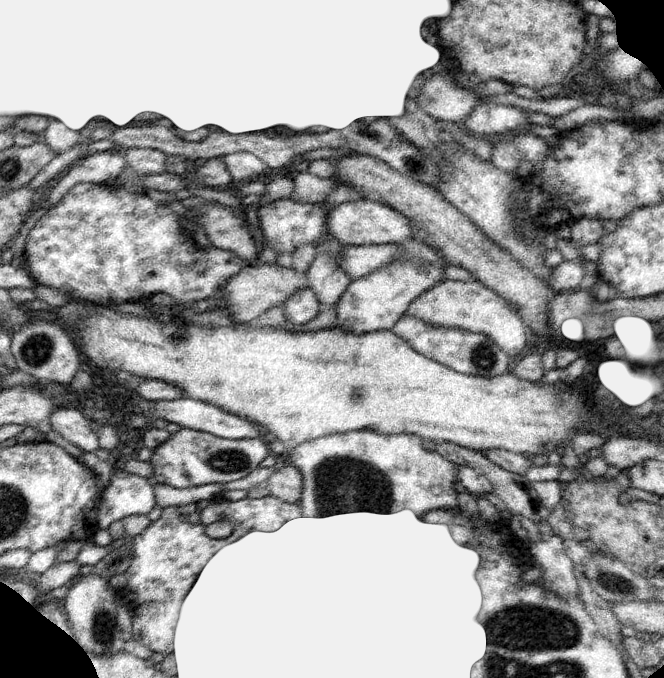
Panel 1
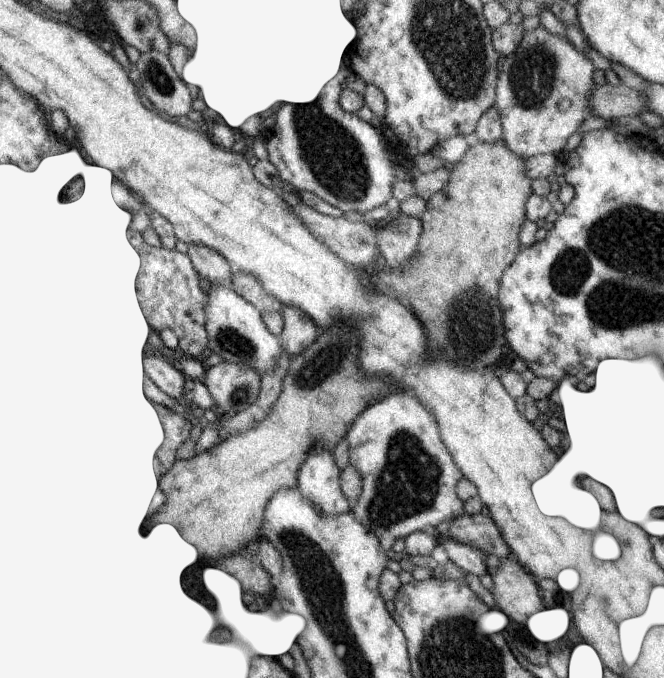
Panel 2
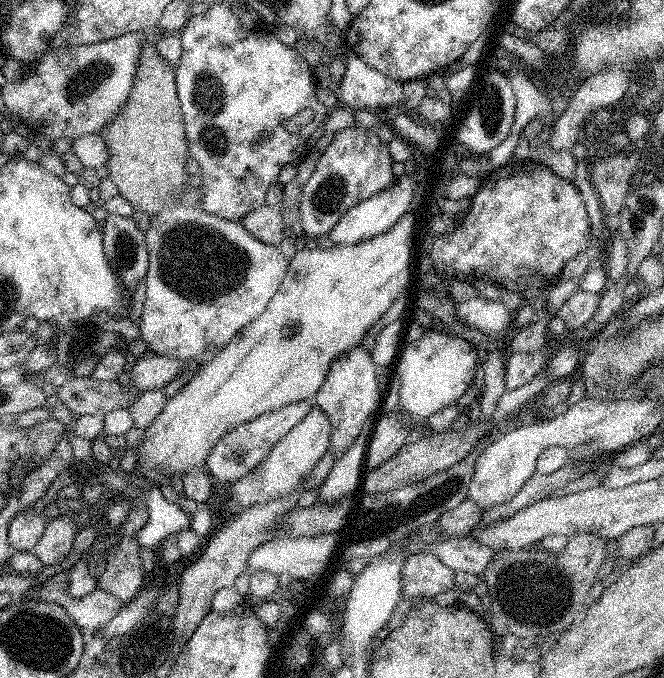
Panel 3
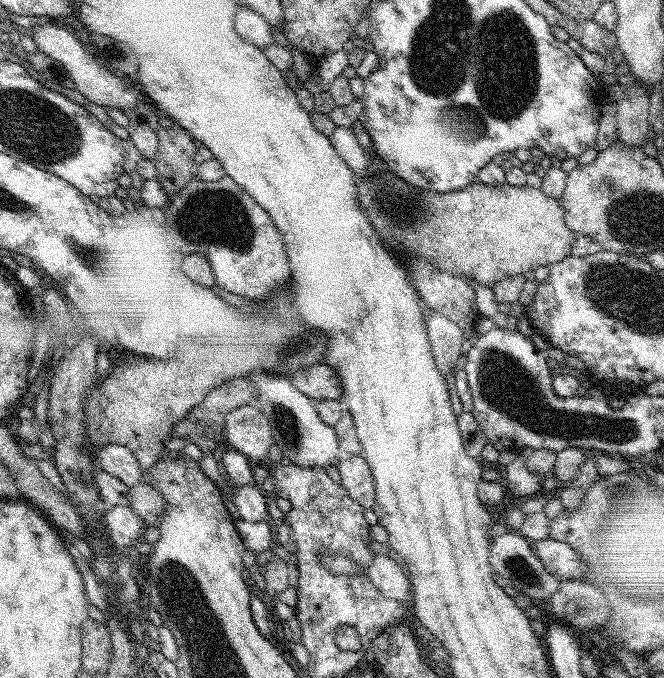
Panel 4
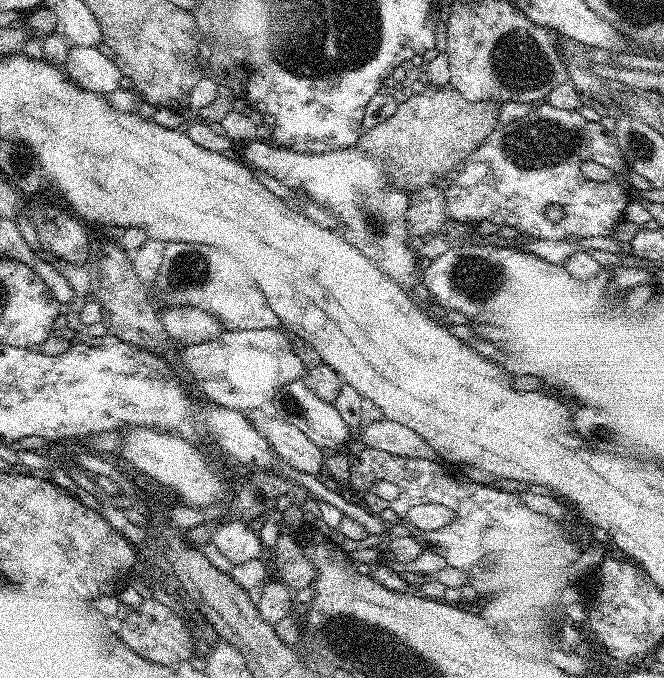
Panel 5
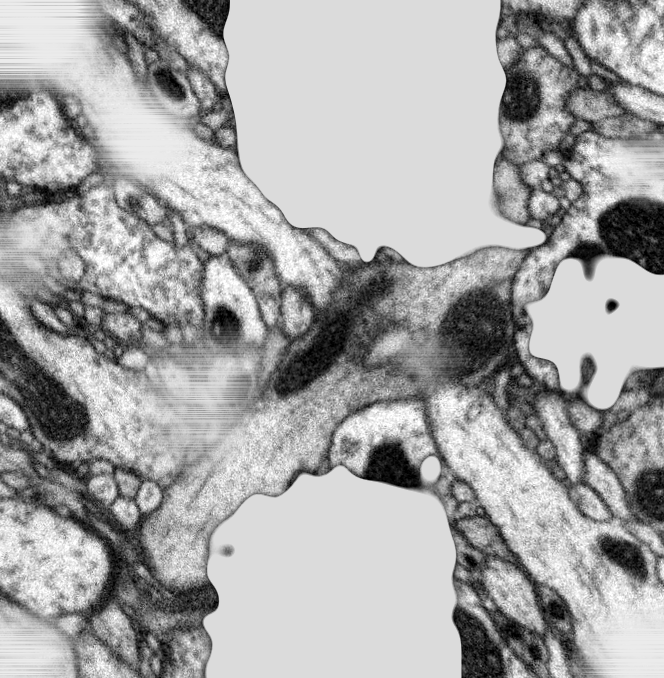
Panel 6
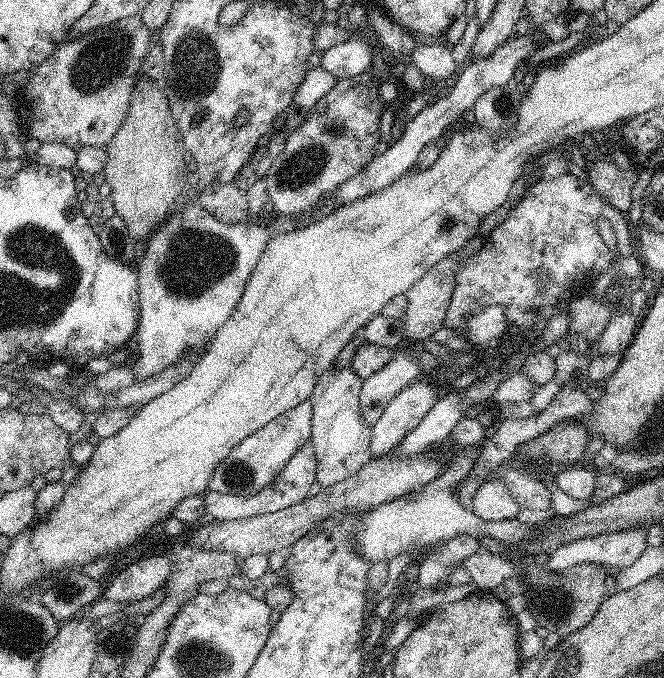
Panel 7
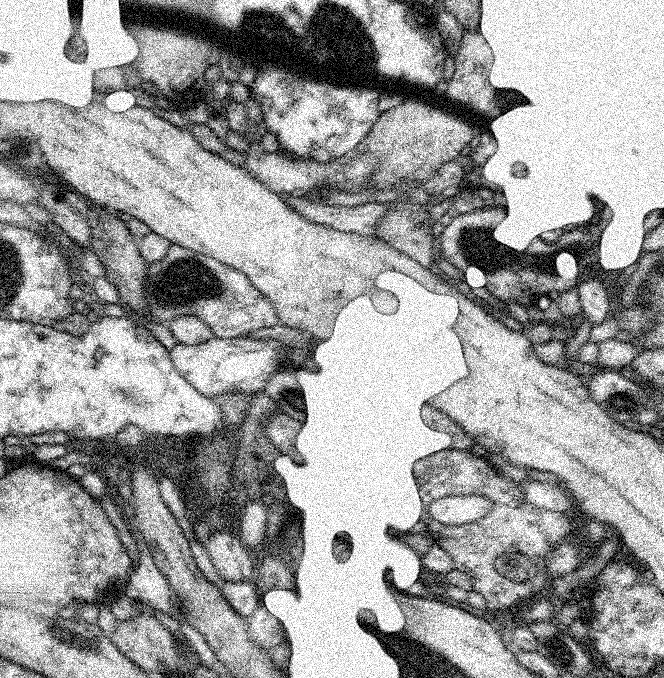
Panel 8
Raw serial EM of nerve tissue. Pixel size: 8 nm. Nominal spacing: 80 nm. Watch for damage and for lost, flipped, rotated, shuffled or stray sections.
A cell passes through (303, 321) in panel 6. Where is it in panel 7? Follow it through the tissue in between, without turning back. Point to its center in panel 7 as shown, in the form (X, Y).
(368, 358)

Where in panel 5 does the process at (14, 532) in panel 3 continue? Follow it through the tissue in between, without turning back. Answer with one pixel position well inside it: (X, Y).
(91, 70)

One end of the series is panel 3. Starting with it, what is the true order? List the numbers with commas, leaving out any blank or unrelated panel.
3, 1, 7, 5, 8, 4, 2, 6

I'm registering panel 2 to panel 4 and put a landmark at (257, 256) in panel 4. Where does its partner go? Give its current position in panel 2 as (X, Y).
(392, 422)

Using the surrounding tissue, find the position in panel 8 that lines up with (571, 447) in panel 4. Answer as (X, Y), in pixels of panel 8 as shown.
(583, 275)

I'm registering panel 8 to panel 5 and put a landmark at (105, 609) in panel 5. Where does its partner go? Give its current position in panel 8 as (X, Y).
(100, 612)

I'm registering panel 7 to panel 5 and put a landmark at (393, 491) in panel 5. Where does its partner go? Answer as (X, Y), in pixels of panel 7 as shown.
(502, 307)

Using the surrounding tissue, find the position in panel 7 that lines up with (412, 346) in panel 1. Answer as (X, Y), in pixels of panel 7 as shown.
(281, 416)

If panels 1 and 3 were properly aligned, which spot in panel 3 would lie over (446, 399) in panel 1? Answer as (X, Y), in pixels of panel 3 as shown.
(224, 400)

